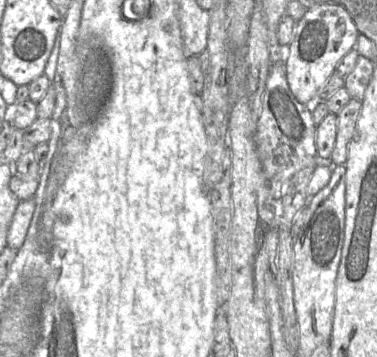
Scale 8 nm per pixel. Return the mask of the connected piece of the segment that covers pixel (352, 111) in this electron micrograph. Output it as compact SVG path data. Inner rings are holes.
M350 99L347 105L336 116L336 142L331 154L331 161L333 165L344 165L347 161L348 147L355 135L361 107L361 101Z

